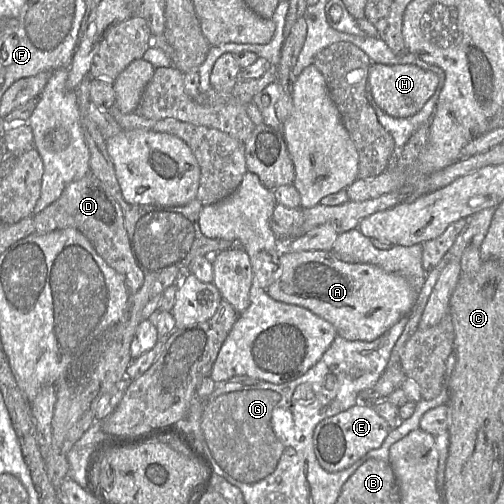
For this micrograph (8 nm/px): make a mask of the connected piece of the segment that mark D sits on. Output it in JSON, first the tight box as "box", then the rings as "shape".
{"box":[32,172,144,294],"shape":[[[91,172],[69,183],[55,202],[32,217],[37,234],[65,228],[79,230],[92,243],[106,264],[124,277],[130,294],[136,293],[141,288],[144,275],[131,252],[122,208],[110,193],[110,189]]]}

